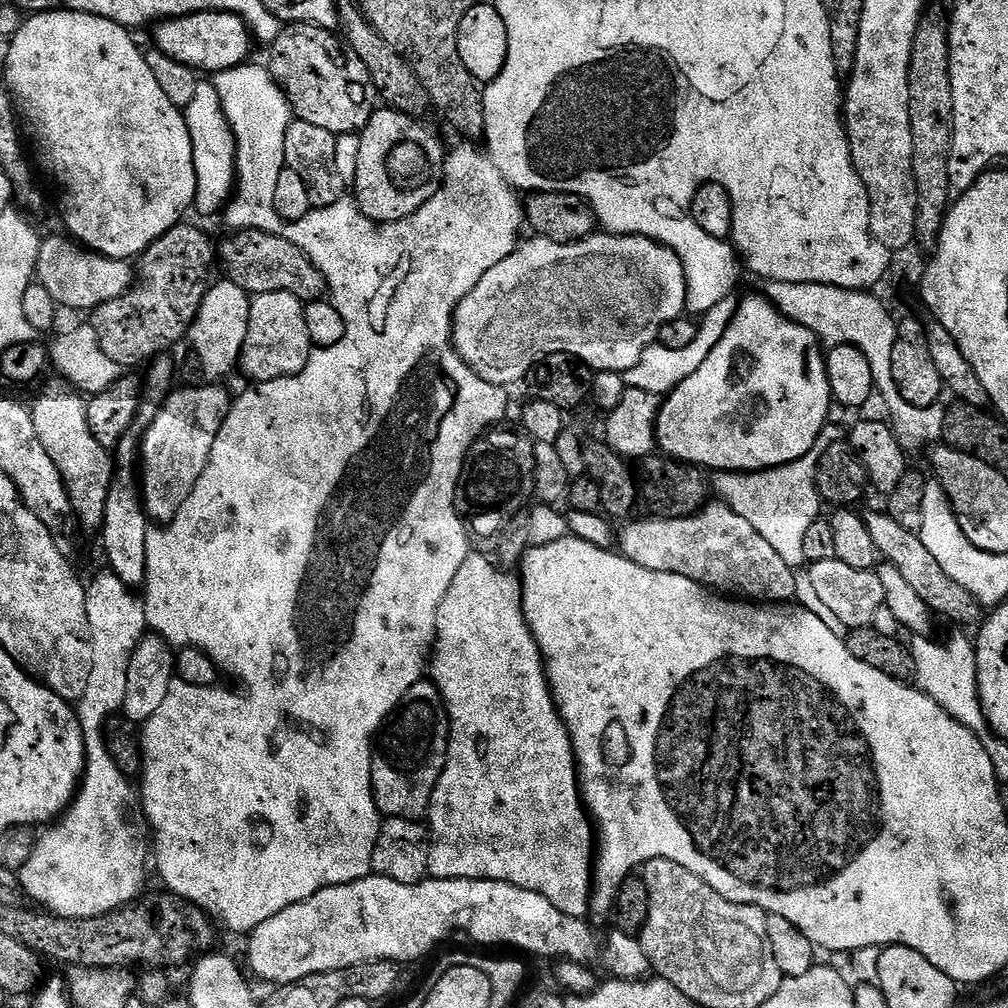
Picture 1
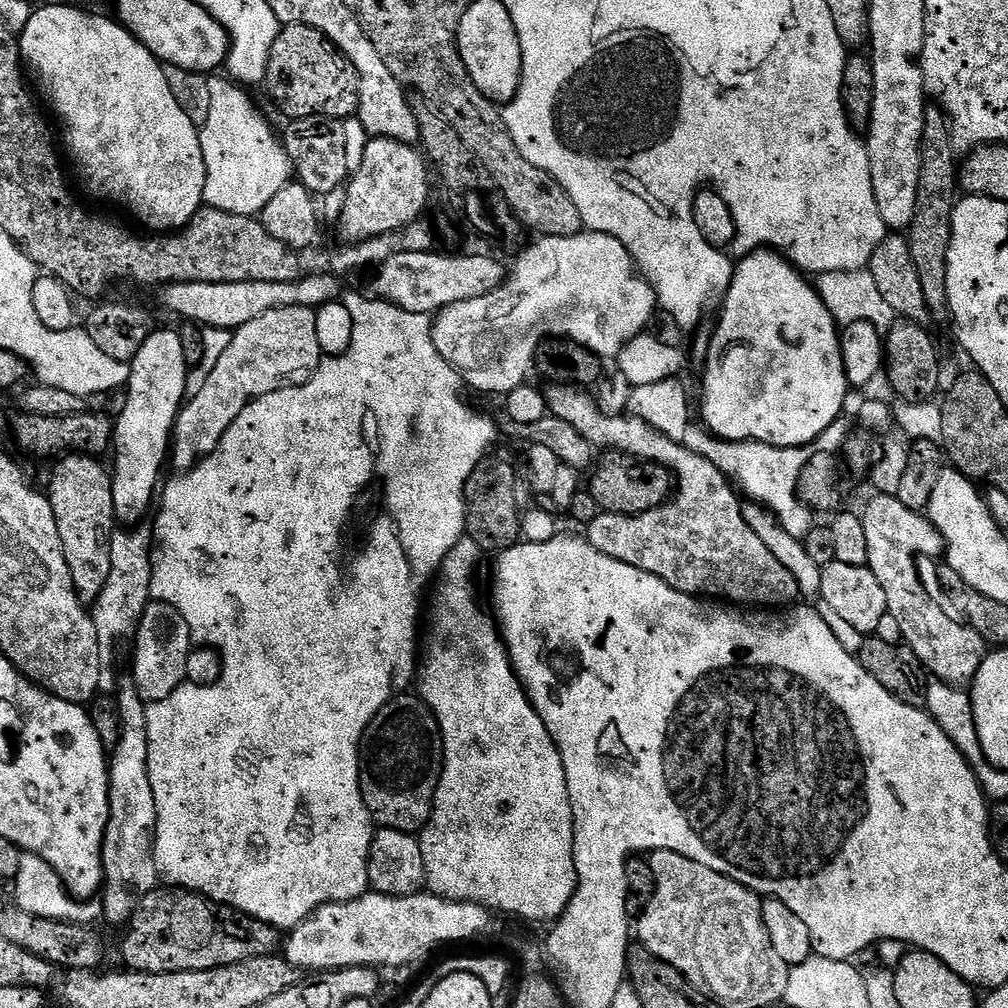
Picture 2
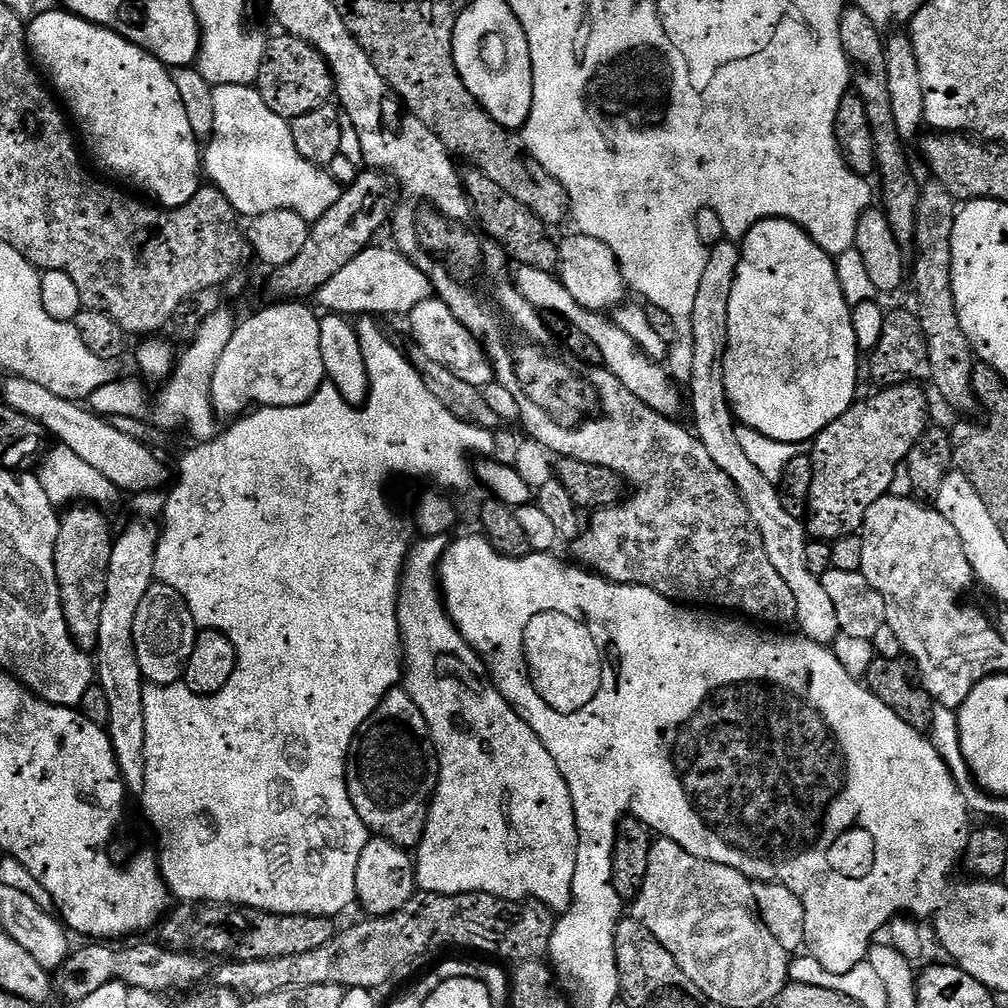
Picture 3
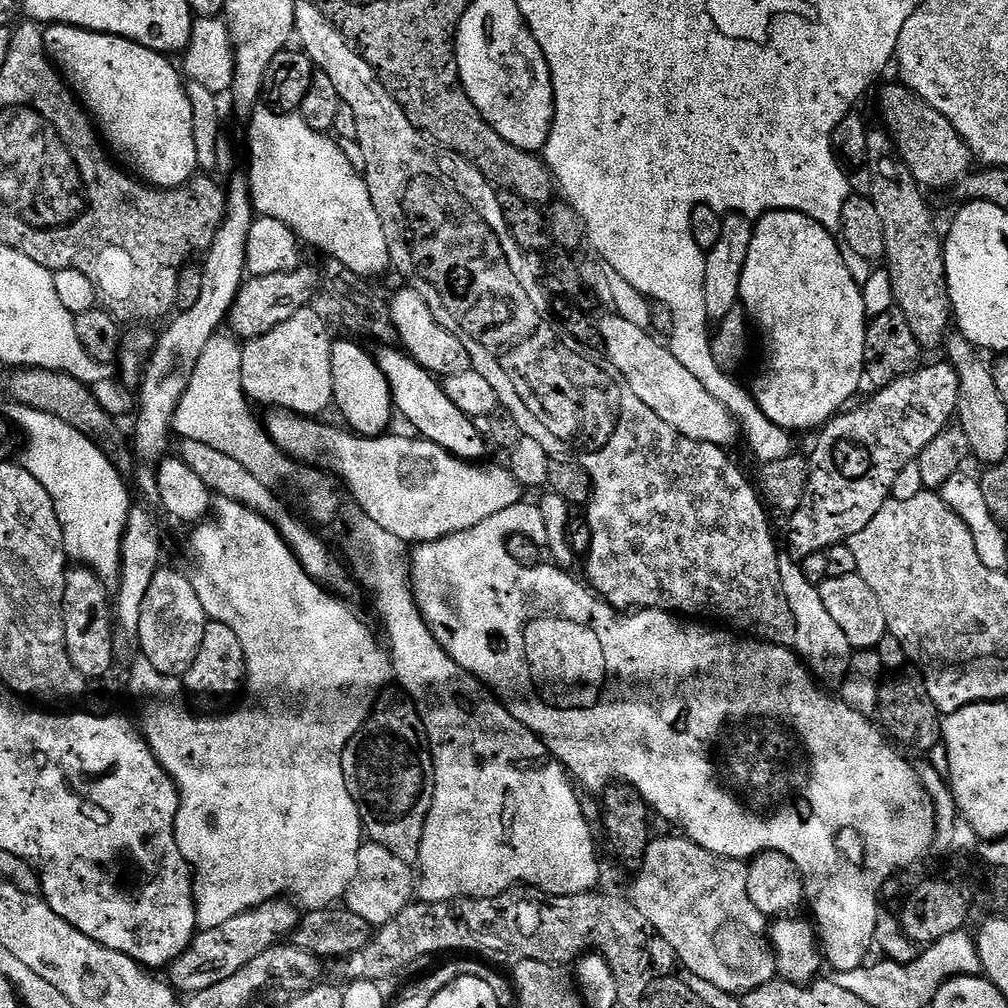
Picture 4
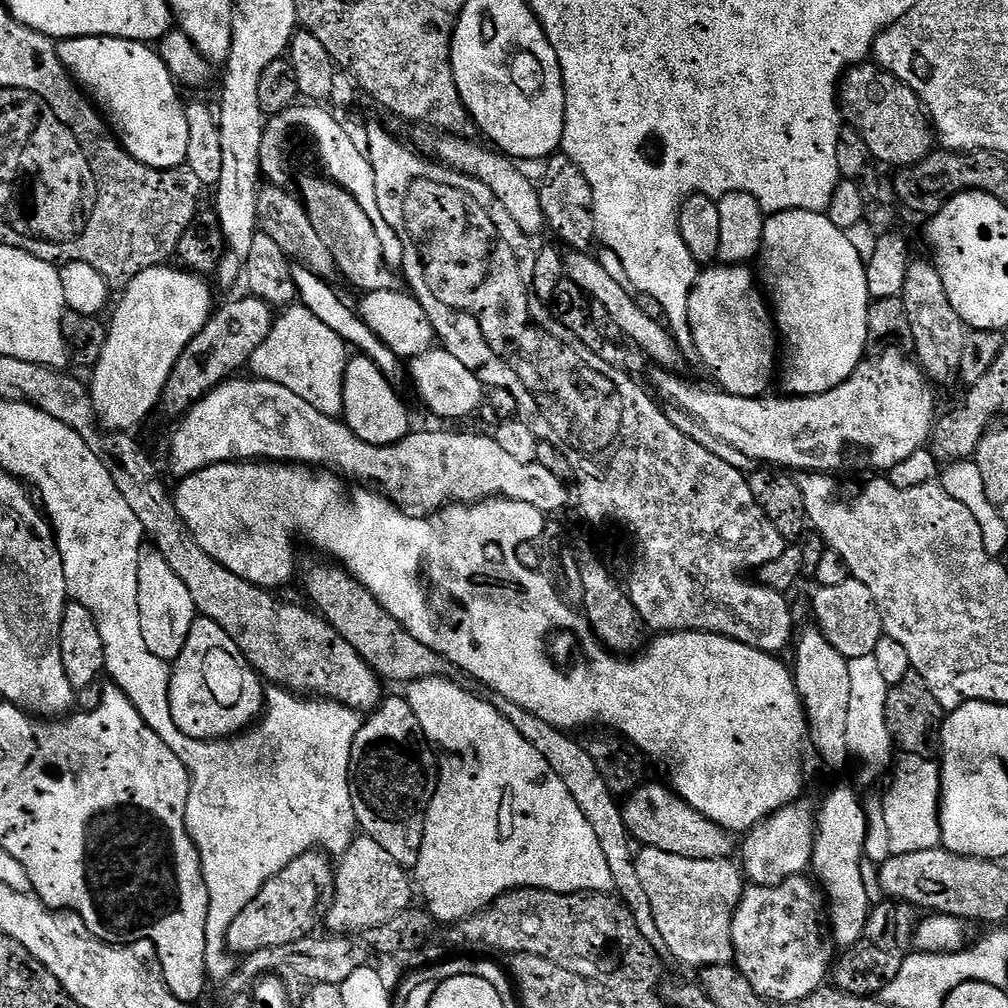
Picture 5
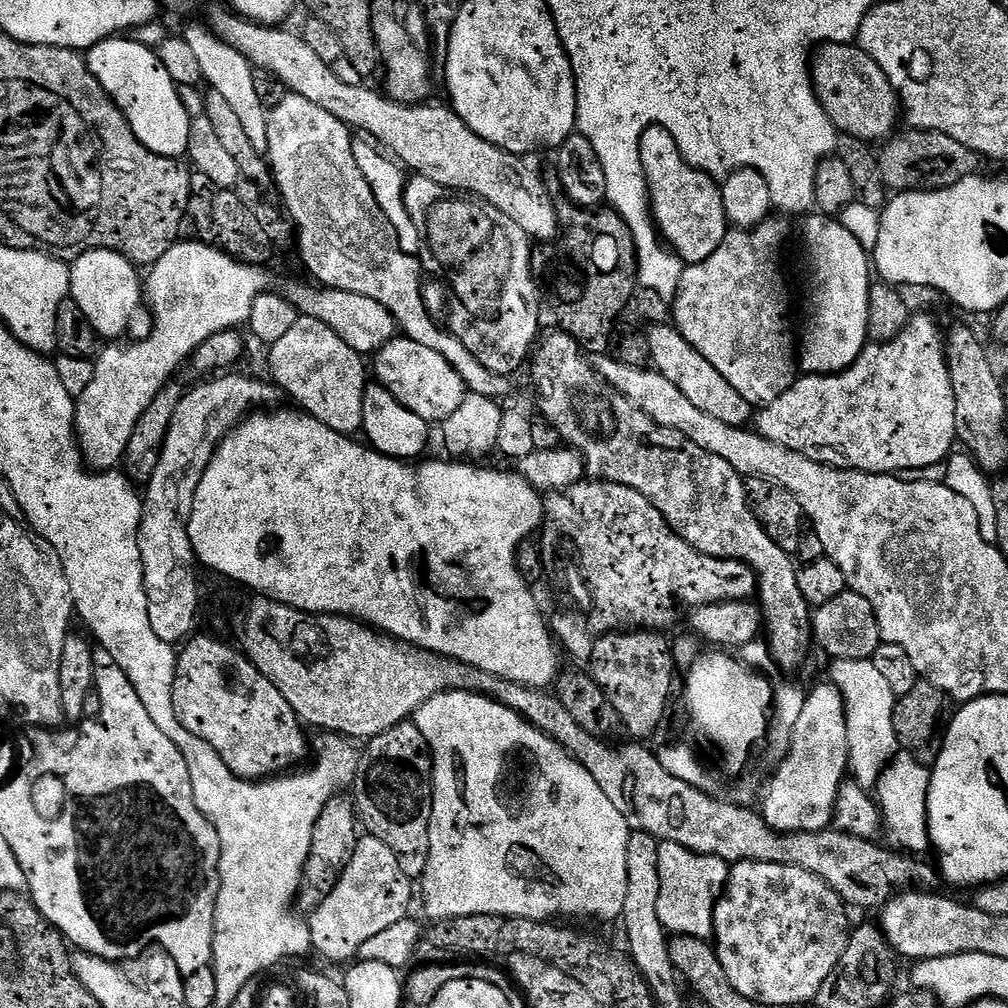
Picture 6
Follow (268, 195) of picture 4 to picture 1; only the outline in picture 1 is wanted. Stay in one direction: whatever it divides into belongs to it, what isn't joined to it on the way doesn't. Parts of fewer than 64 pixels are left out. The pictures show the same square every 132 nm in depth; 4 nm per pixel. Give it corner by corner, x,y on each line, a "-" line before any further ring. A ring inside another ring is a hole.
201,82
197,93
194,94
190,106
183,109
184,121
190,130
190,142
194,150
194,170
196,171
196,203
195,211
200,211
204,216
212,216
221,211
227,205
234,192
234,181
236,175
236,135
232,133
232,127
228,124
228,119
222,106
222,98
218,98
218,90
215,83

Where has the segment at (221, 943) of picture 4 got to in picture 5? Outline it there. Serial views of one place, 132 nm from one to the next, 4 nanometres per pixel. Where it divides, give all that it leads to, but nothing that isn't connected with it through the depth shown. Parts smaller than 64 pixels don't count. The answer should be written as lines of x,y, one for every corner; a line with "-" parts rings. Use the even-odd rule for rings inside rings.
313,850
294,858
290,866
283,868
274,878
262,886
262,890
246,906
246,910
238,916
230,926
226,941
227,951
237,952
240,958
252,956
258,950
270,950
271,948
285,948
291,944
297,944
317,931
316,928
325,923
328,912
332,909
334,894
336,893
336,870
333,857
323,850

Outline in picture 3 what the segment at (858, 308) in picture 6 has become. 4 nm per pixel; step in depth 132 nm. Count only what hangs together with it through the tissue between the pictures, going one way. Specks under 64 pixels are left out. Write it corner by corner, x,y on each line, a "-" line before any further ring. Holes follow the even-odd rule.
763,220
755,224
739,241
740,261
738,274
734,274
734,287
730,294
730,326
726,342
726,358
724,359
724,377
726,378
726,394
732,407
732,414
743,427
758,430
758,434
766,434
766,438
774,438
787,444
803,444
815,441
830,422
834,422
857,399
856,379
862,376
862,353
854,338
854,322
852,321
853,305
846,302
842,294
842,282
838,282
836,261
806,230
802,230
789,220

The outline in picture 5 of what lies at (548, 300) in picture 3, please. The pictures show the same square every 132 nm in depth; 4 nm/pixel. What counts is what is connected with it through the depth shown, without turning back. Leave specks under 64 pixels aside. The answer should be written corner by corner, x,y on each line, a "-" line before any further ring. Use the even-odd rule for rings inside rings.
884,350
881,352
884,352
884,353
882,353
881,356
874,357
873,360
871,360
871,358
865,358
865,359
861,360
859,366
856,367
856,369
854,370
854,374
850,374
850,378
846,378
846,382
842,382
842,386
834,386
834,390
826,390
826,394
814,394
813,396
789,396
787,394
784,394
784,395
781,395
781,397
782,397
781,400
779,400
778,397
772,396
772,395
769,395
767,398
742,398
741,396
735,396
734,394
730,394
729,392
725,392
723,390
715,390
716,392
711,392
710,389
703,388
703,386
700,384
691,384
690,381
683,380
682,377
676,376
676,375
680,375
680,374
677,374
675,371
672,371
672,370
656,370
656,373
654,373
652,376
652,380
654,383
656,383
657,389
655,388
655,391
658,393
658,396
659,396
658,391
660,391
661,398
664,400
669,400
667,402
669,405
678,407
678,408
682,409
682,411
684,411
686,414
690,414
693,418
695,418
695,420
701,426
703,426
706,430
710,430
710,434
714,434
714,438
718,438
722,442
726,442
730,446
734,446
734,448
736,450
742,450
742,452
744,454
746,454
749,457
749,459
752,459
753,461
764,460
764,461
760,461
760,462
763,462
765,465
768,465
768,466
775,466
777,469
780,469
780,470
793,470
792,468
796,468
795,471
797,473
823,472
825,474
832,474
837,471
835,468
840,468
843,466
843,464
844,464
844,451
846,451
848,447
868,448
868,464
869,464
869,466
872,468
883,468
883,470
889,470
889,469
892,469
894,466
898,465
900,462
902,462
903,459
910,458
910,456
912,454
914,454
916,451
918,451
920,449
923,449
925,447
925,445
927,445
929,443
933,427
938,419
938,411
936,412
936,404
935,404
936,396
934,393
932,393
933,385
930,383
924,369
920,367
919,363
917,363
917,361
912,358
909,358
909,360
907,360
907,358
904,357
902,353
900,353
903,351
900,351
900,350

